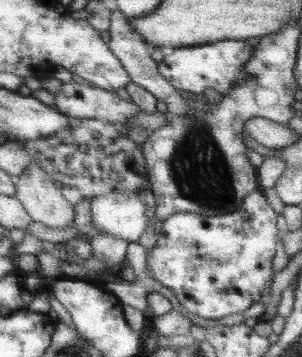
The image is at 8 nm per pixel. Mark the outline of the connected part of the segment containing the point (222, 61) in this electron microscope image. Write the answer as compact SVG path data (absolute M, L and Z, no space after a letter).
M222 40L198 46L161 48L164 57L157 63L157 70L170 85L192 95L204 95L204 88L214 88L220 95L226 94L238 80L246 80L250 75L244 71L244 62L252 56L253 47L244 40Z

